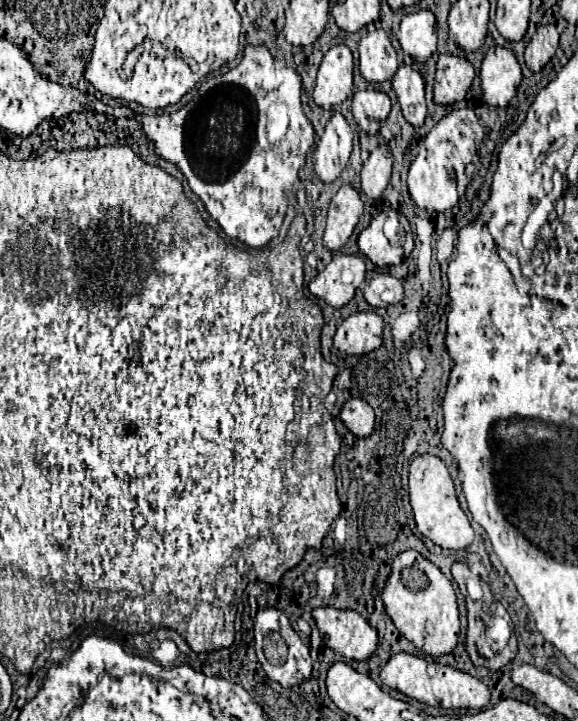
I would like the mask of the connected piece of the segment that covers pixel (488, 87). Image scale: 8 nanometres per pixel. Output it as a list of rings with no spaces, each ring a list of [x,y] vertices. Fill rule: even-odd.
[[[490,47],[480,69],[484,101],[490,107],[506,107],[522,81],[520,63],[506,47]]]

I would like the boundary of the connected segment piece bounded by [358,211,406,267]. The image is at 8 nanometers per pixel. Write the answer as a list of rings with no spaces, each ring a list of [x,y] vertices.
[[[382,211],[378,217],[372,219],[372,223],[360,233],[358,237],[358,249],[376,265],[376,267],[390,267],[398,265],[404,259],[404,247],[390,245],[386,235],[382,233],[382,227],[388,219],[388,213]]]

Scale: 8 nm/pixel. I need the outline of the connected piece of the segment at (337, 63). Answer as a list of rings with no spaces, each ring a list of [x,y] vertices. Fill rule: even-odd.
[[[336,45],[324,55],[314,87],[314,103],[326,111],[344,103],[352,93],[354,59],[346,45]]]

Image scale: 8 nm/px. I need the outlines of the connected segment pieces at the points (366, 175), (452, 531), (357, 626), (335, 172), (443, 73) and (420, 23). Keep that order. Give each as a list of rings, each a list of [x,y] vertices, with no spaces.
[[[380,145],[374,149],[362,165],[362,191],[366,193],[368,201],[378,201],[382,191],[390,183],[390,173],[392,173],[392,153],[386,145]]]
[[[418,455],[410,463],[410,505],[414,509],[414,519],[424,537],[440,545],[442,549],[466,549],[474,541],[474,529],[470,519],[460,509],[454,481],[448,467],[436,455]]]
[[[320,607],[312,611],[312,617],[322,633],[324,643],[346,659],[368,659],[378,647],[378,633],[356,611]]]
[[[334,113],[314,151],[314,171],[324,183],[332,183],[344,171],[352,151],[352,129],[342,113]]]
[[[440,55],[436,63],[436,83],[434,83],[434,103],[452,105],[466,97],[476,71],[464,57]]]
[[[428,9],[406,13],[400,31],[398,41],[402,45],[402,51],[408,53],[414,61],[426,61],[436,51],[436,19],[434,13]]]

